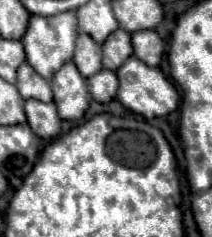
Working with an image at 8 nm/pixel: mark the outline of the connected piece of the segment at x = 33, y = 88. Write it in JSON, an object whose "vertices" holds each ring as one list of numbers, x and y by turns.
{"vertices":[[26,62,18,70,16,88,18,88,18,92,24,100,28,100,28,98,36,98,36,100,42,100,42,102,52,100,50,82,44,80,40,74,36,74,36,70,32,70,32,66,28,66]]}

